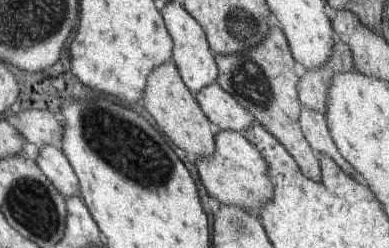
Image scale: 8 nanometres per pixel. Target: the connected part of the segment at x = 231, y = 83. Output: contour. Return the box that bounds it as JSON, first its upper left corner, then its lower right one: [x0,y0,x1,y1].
[216,26,321,181]

